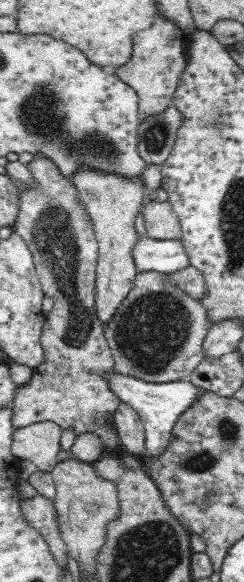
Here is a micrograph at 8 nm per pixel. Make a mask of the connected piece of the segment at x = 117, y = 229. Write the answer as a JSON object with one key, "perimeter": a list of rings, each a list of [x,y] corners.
{"perimeter":[[[81,170],[71,180],[76,185],[80,199],[90,215],[98,243],[95,312],[101,325],[105,327],[133,289],[135,276],[139,272],[132,254],[139,238],[134,225],[146,191],[141,178],[129,180],[117,174],[103,174],[99,170]]]}

